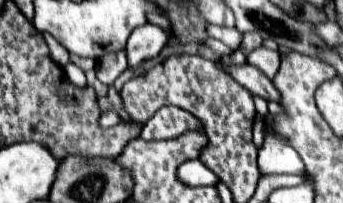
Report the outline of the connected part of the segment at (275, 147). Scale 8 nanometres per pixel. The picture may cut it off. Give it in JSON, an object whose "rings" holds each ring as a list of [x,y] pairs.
{"rings":[[[270,126],[268,136],[266,136],[266,140],[258,152],[258,170],[262,176],[268,176],[268,174],[300,174],[304,178],[304,182],[310,184],[310,178],[304,170],[300,156],[294,154],[294,150],[286,142],[280,142],[274,136],[272,126]]]}

